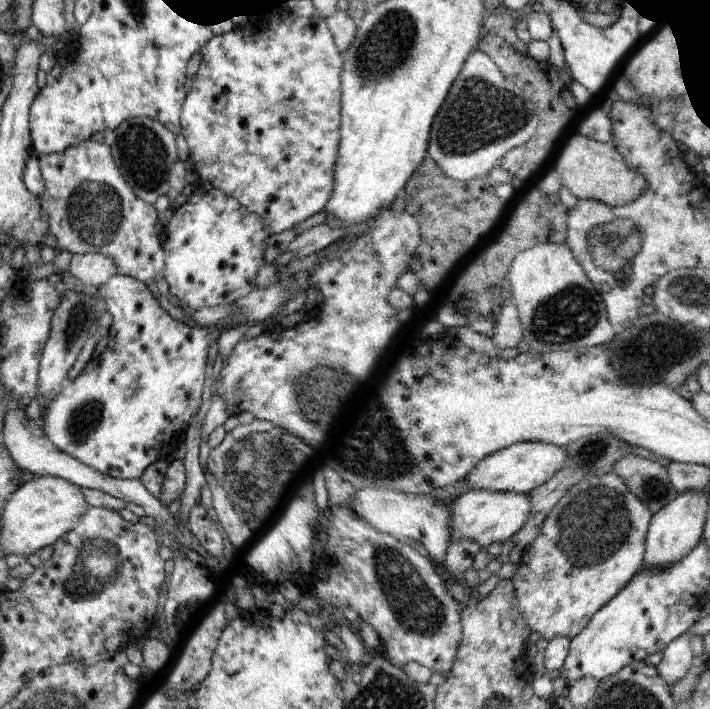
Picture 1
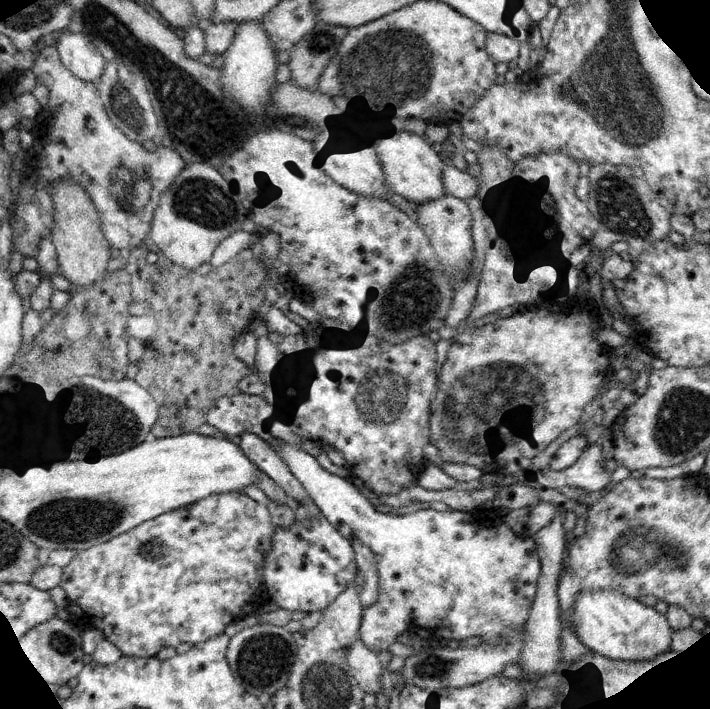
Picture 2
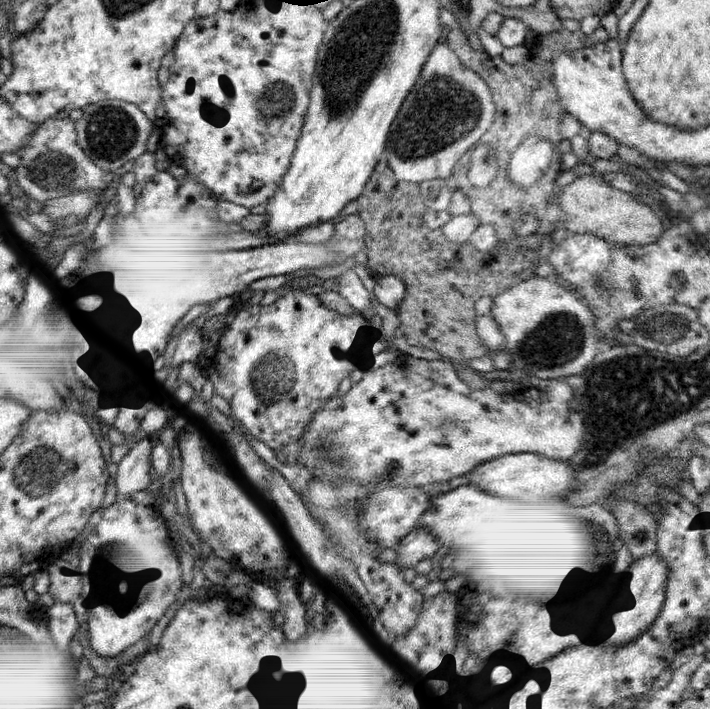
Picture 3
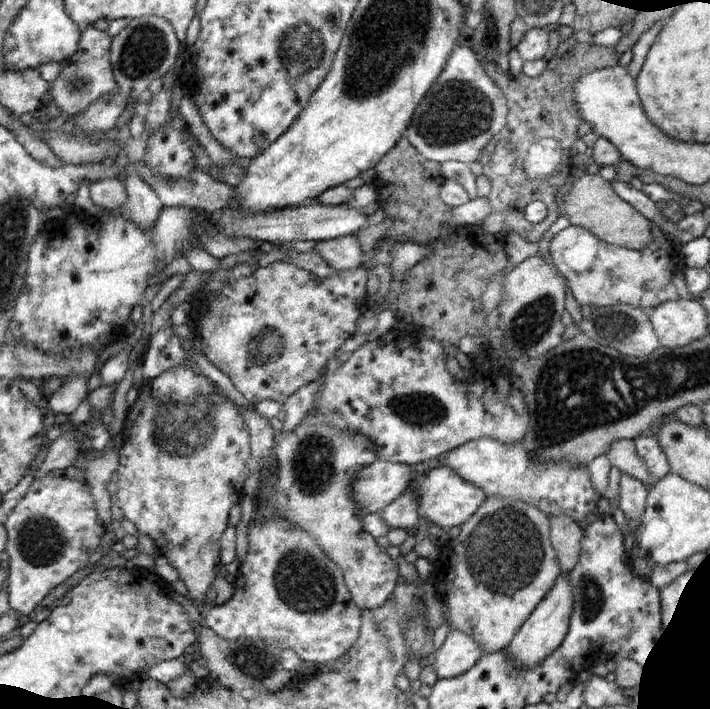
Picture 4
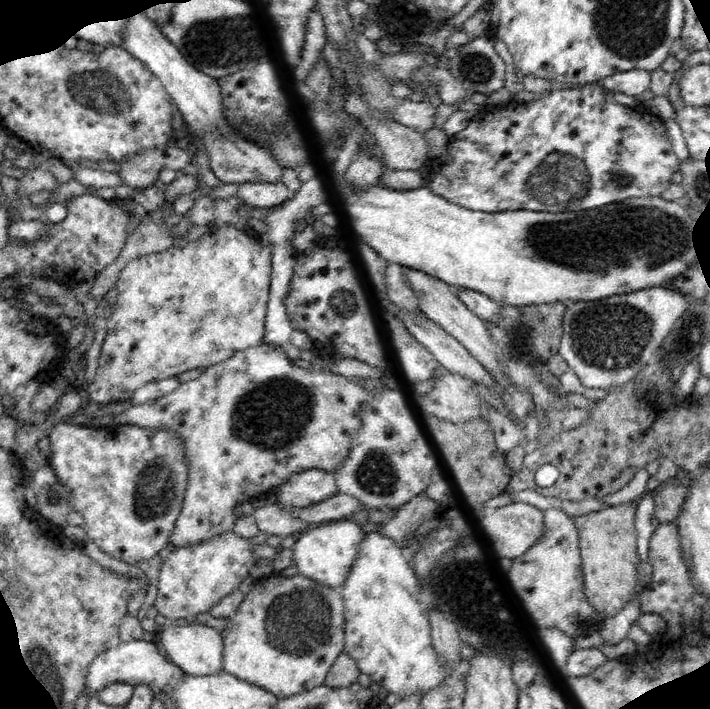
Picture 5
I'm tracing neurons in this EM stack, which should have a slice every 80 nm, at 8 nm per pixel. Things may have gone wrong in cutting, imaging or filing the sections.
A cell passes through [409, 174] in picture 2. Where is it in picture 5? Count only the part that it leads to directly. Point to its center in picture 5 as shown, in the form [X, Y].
[326, 551]

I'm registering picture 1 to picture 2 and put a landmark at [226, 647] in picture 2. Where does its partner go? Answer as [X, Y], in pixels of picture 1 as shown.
[167, 129]

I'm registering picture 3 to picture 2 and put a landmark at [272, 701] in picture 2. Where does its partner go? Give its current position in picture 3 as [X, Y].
[69, 120]

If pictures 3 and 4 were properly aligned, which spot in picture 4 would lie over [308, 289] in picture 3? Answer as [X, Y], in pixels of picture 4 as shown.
[300, 256]

